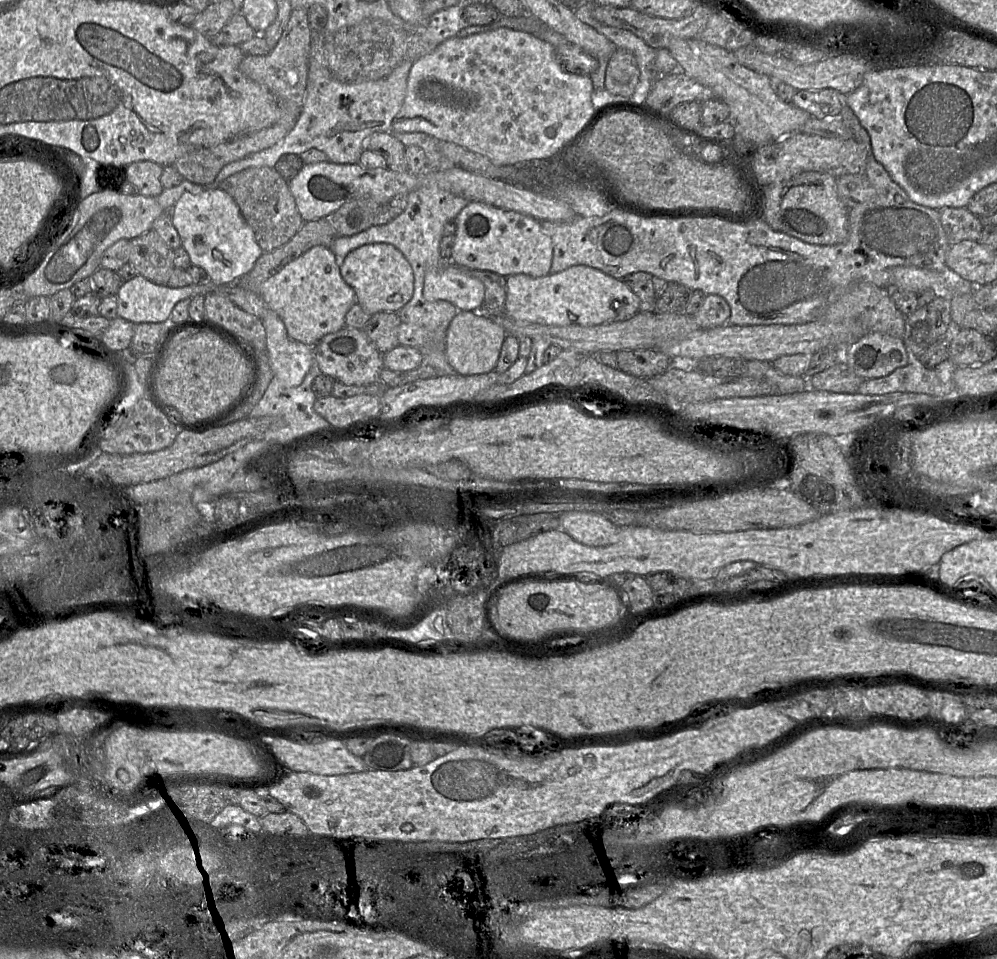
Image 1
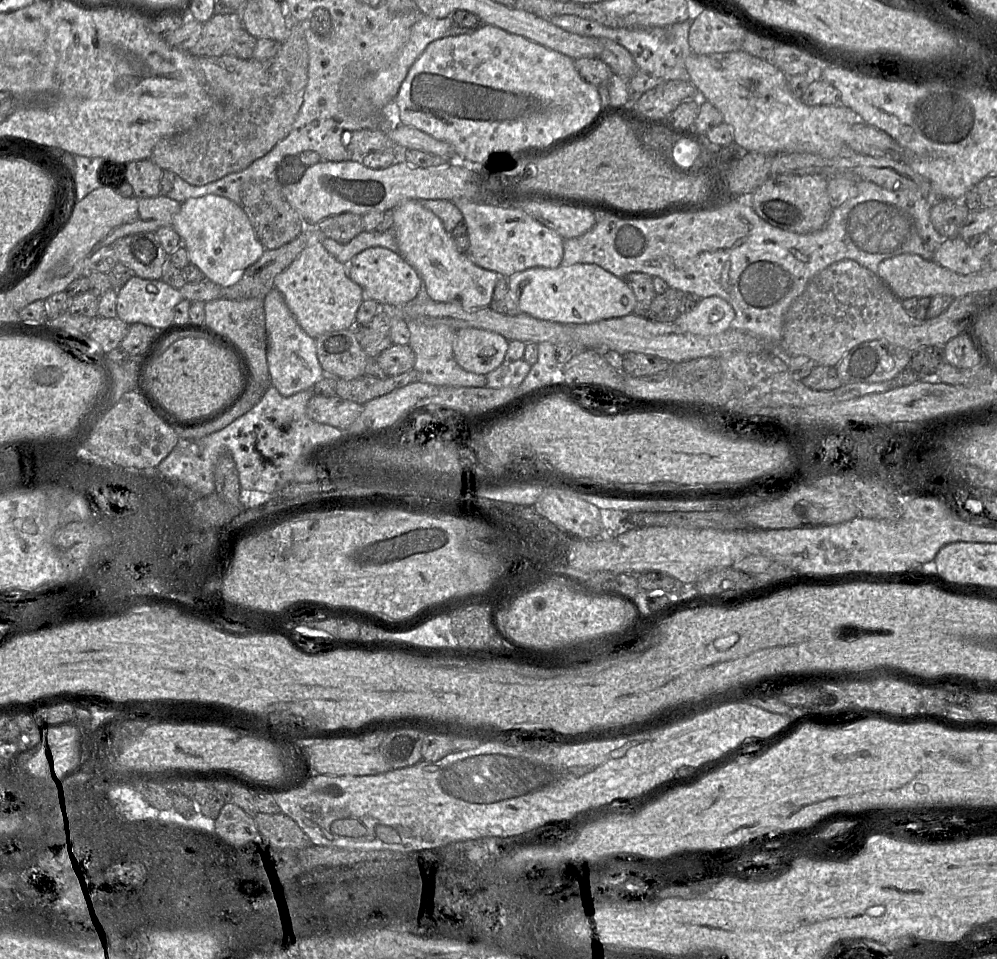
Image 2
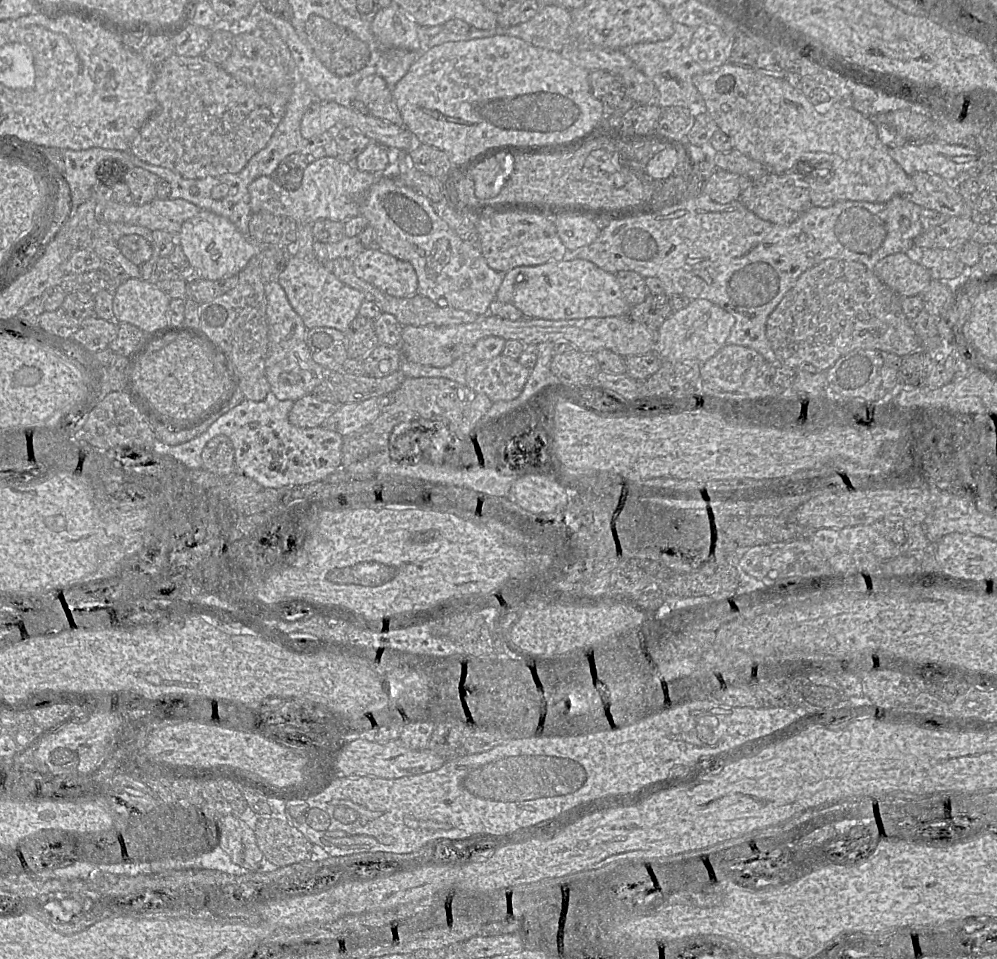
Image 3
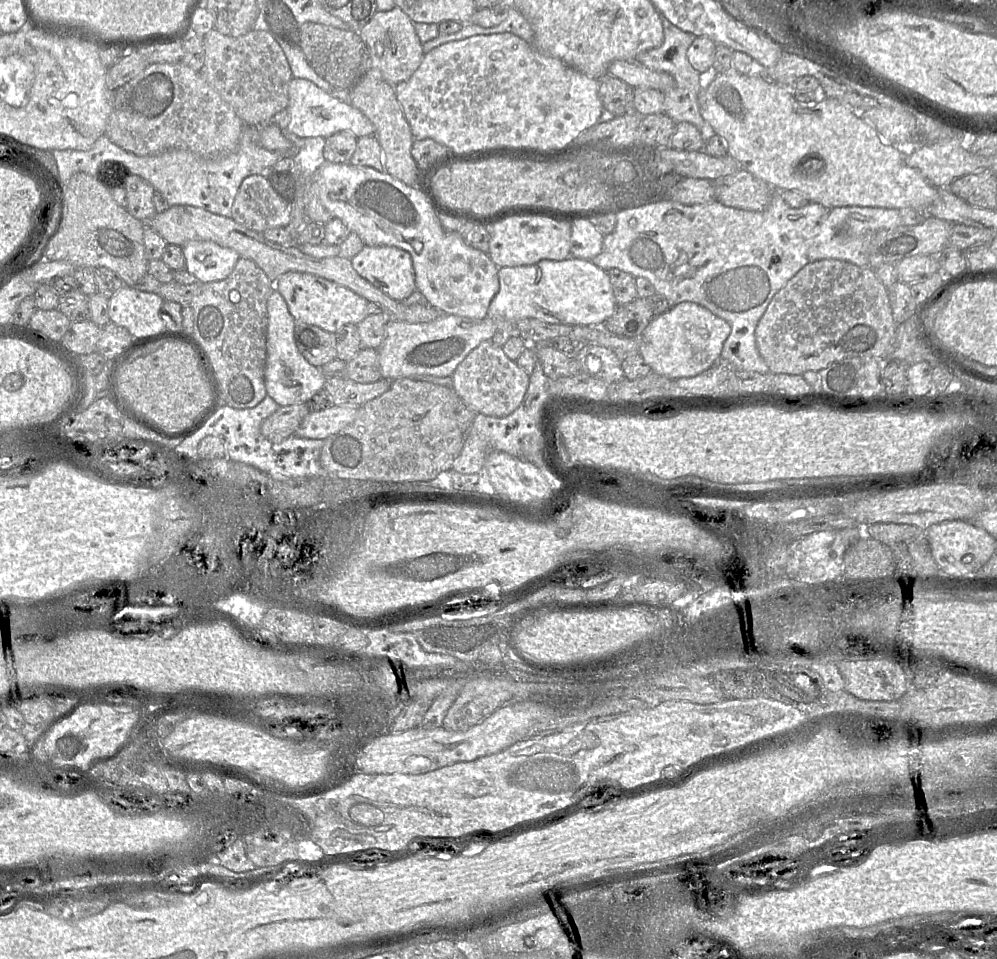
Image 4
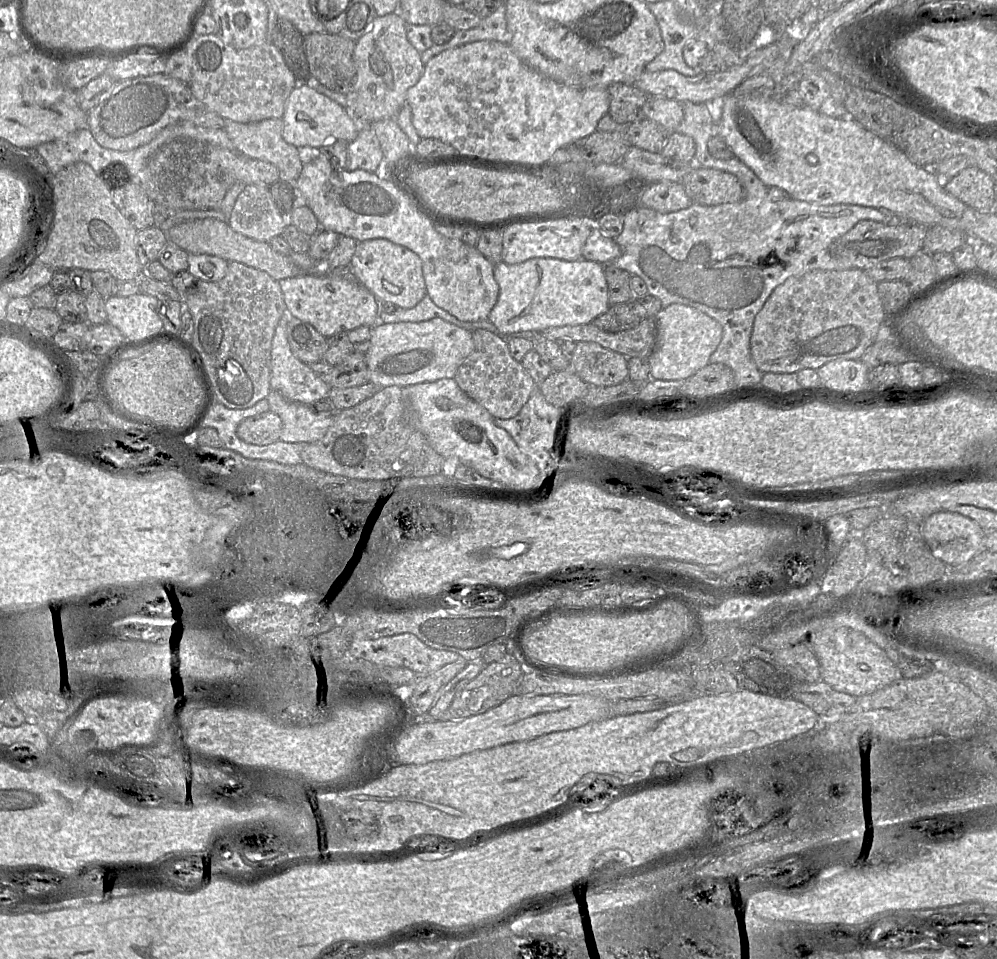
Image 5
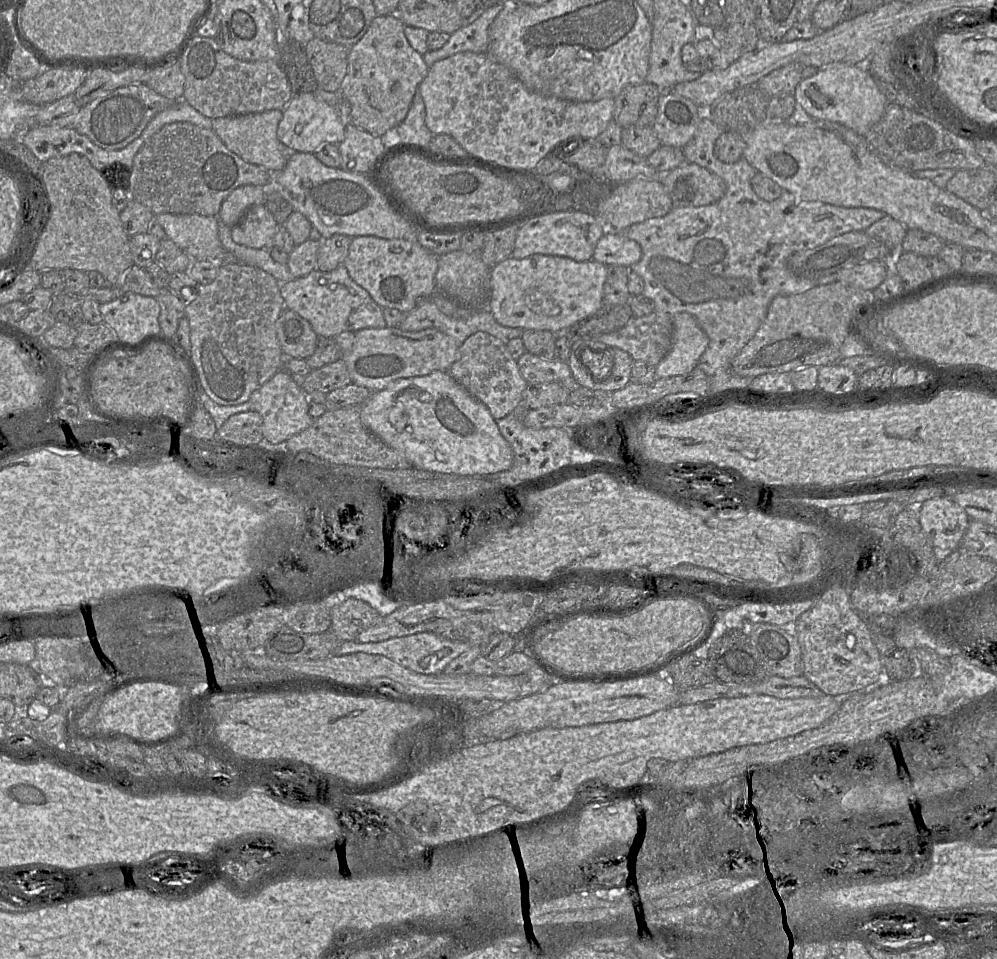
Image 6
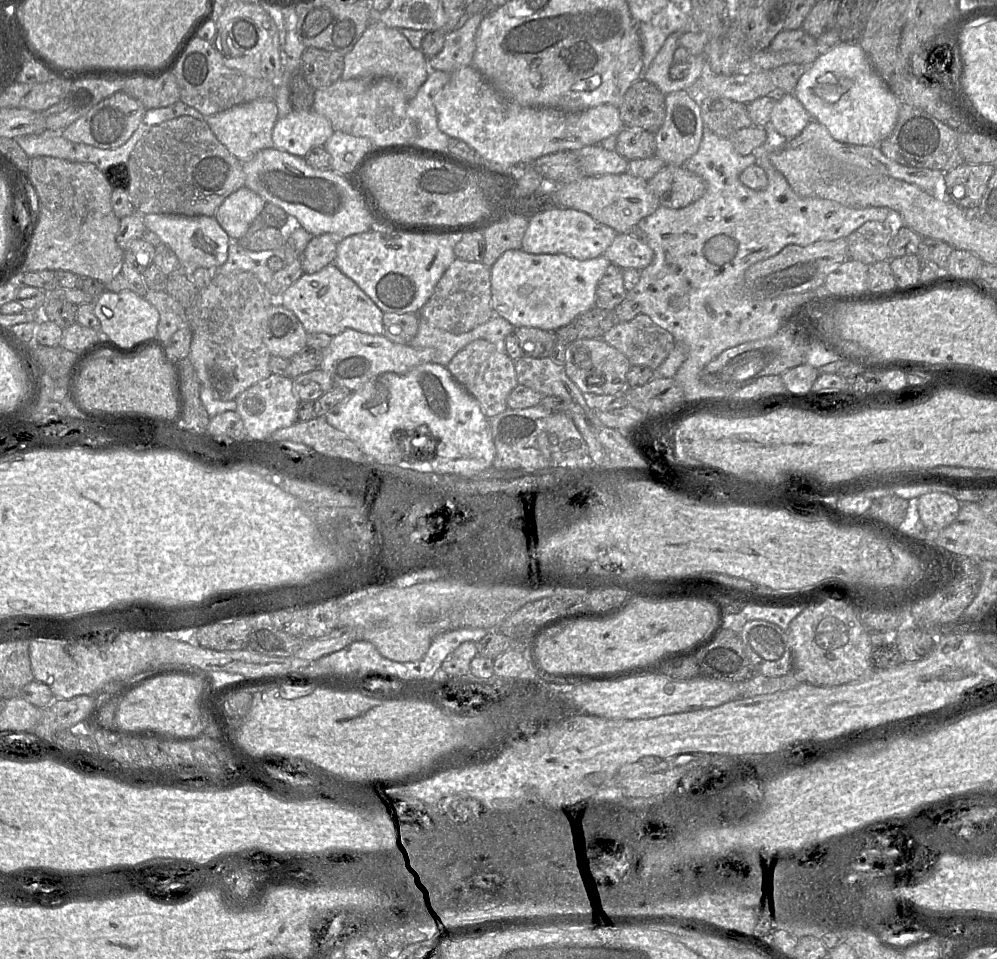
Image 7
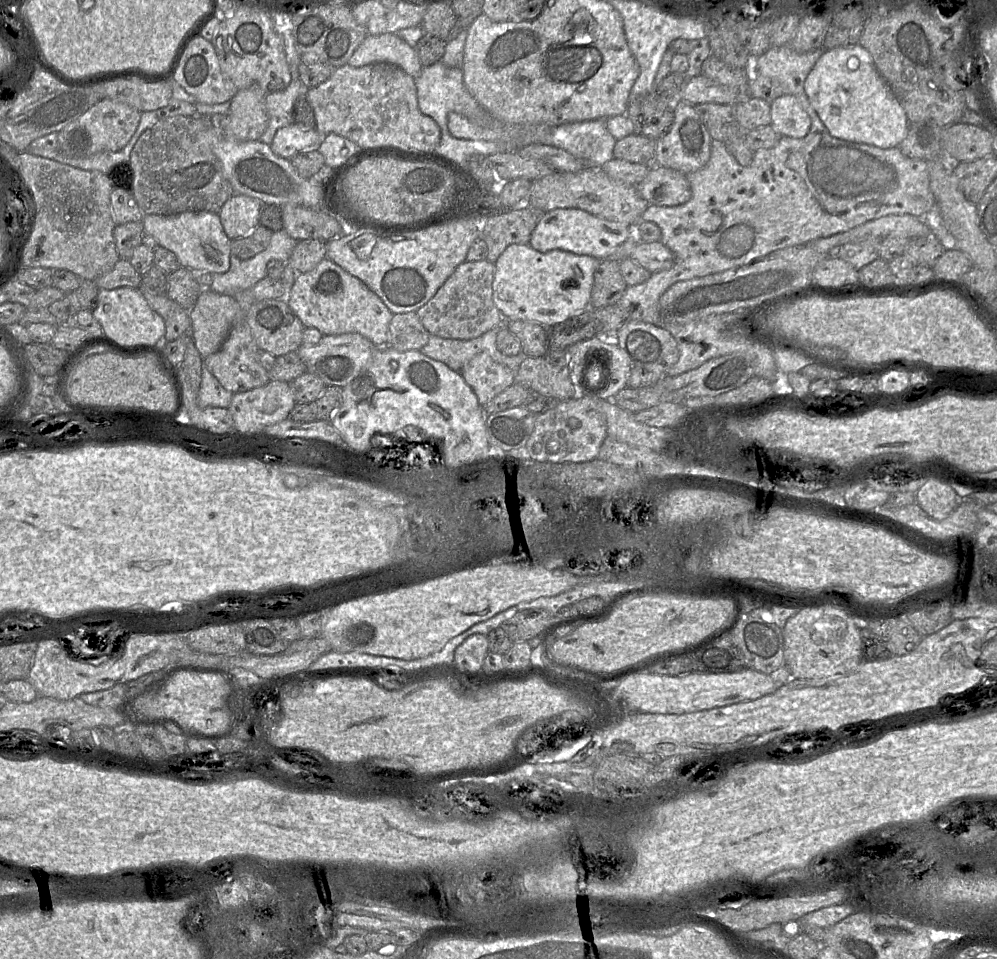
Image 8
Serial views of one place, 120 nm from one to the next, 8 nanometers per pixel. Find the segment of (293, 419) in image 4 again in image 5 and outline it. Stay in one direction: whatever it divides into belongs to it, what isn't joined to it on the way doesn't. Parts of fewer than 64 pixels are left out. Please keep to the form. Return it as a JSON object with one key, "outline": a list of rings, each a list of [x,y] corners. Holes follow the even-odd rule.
{"outline":[[[267,411],[244,419],[237,428],[237,436],[246,443],[263,446],[279,441],[281,429],[281,418]]]}

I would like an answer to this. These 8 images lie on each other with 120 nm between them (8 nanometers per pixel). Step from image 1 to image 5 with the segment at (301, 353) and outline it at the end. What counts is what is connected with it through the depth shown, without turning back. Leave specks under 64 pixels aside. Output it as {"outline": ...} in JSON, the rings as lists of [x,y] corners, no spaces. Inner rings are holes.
{"outline":[[[287,316],[281,318],[275,328],[271,347],[271,390],[279,392],[289,401],[311,404],[317,400],[327,398],[329,387],[325,381],[317,376],[310,367],[296,358],[289,346],[286,335]]]}

